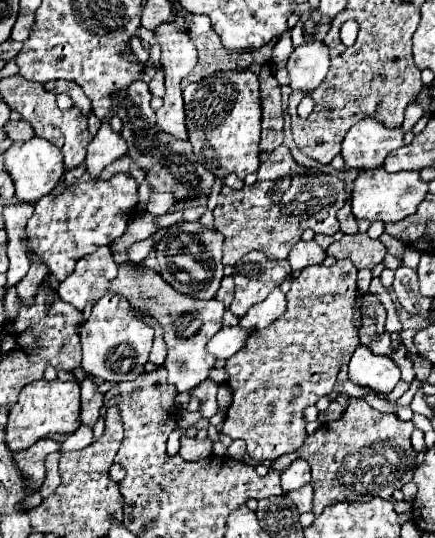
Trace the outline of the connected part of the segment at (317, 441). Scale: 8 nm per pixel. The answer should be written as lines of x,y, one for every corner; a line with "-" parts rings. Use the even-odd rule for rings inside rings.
350,397
348,409
338,421
322,423
316,433
306,437
298,451
282,455
272,463
272,468
281,473
294,459
306,459
310,463
314,515
320,515
324,507
338,501
370,501
374,497
390,499
396,489
402,489
414,477
416,451
410,443
412,431
412,421
400,421
394,413
380,413
364,399

